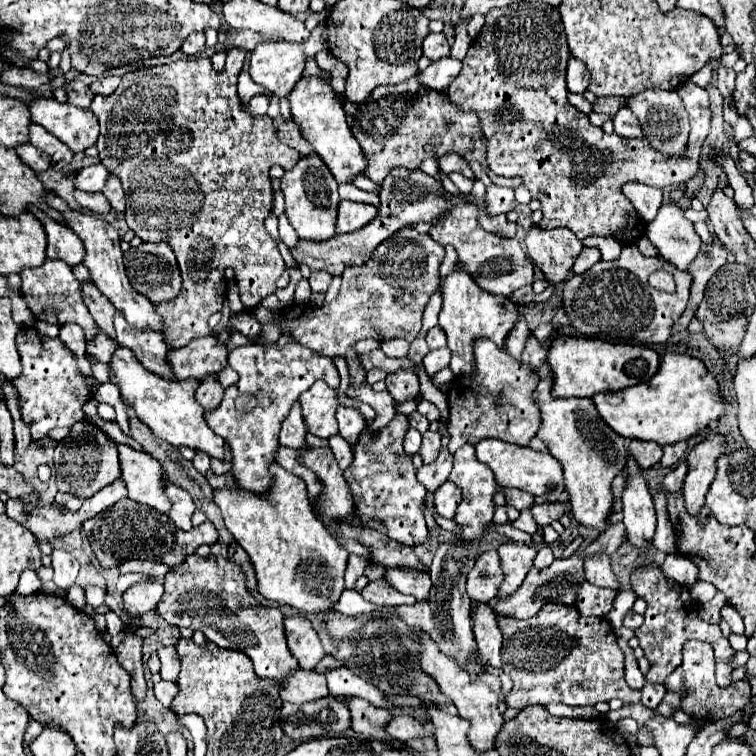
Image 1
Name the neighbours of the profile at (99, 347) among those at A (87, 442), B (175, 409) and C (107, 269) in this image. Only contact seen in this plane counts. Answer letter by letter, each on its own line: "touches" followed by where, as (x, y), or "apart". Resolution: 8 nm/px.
A: apart
B: touches (112, 354)
C: apart

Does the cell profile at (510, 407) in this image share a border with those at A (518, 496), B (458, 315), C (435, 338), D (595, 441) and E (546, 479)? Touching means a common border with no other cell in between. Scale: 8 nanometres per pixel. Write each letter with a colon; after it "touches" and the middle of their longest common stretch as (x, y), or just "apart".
A: apart
B: touches (474, 355)
C: apart
D: touches (538, 405)
E: touches (501, 440)

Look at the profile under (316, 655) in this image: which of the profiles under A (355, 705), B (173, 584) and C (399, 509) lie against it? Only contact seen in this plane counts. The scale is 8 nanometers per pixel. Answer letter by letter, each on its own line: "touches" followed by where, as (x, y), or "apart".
A: apart
B: touches (287, 645)
C: apart

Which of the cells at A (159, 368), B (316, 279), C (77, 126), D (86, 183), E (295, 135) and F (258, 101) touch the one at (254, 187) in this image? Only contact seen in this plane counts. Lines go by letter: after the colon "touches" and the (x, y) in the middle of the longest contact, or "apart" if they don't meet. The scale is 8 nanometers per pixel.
A: touches (166, 341)
B: apart
C: touches (98, 124)
D: touches (104, 166)
E: touches (287, 144)
F: touches (255, 116)

